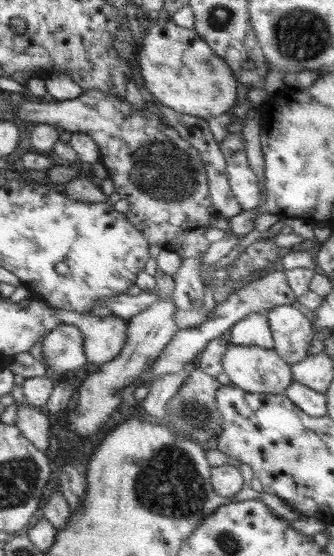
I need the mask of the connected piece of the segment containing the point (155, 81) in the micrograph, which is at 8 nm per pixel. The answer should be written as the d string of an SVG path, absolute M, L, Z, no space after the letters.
M169 19L152 21L135 57L143 94L150 93L160 105L176 113L205 120L226 113L236 105L236 81L232 71L193 29L175 26Z

